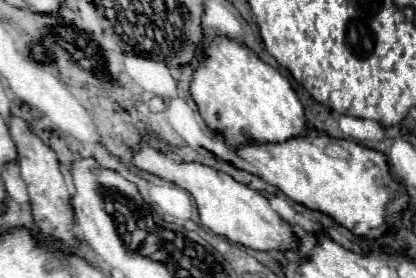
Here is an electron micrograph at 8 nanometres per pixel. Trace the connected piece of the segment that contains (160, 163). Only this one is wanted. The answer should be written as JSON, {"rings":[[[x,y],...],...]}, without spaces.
{"rings":[[[140,142],[132,152],[132,164],[148,174],[154,174],[162,180],[170,180],[180,188],[188,190],[194,196],[198,206],[200,222],[210,228],[214,234],[224,236],[236,244],[254,248],[254,250],[278,250],[284,252],[288,248],[296,248],[296,234],[292,226],[282,220],[268,204],[266,196],[236,182],[232,176],[218,172],[200,162],[178,162],[168,158],[162,150],[150,146],[148,142]]]}

